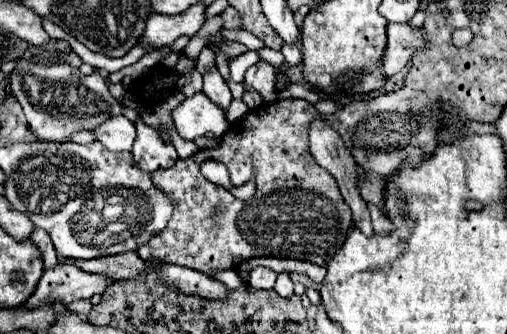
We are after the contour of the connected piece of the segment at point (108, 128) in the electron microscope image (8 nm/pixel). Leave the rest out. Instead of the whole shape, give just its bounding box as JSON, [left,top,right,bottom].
[91,116,135,152]

